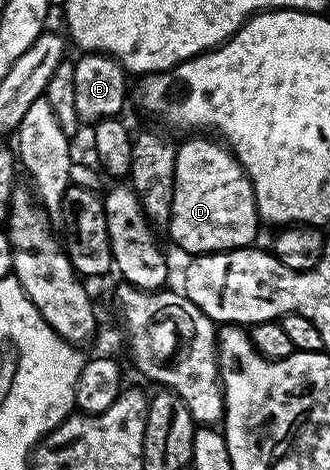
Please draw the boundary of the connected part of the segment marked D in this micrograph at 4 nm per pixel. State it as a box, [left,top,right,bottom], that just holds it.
[169,134,261,254]

